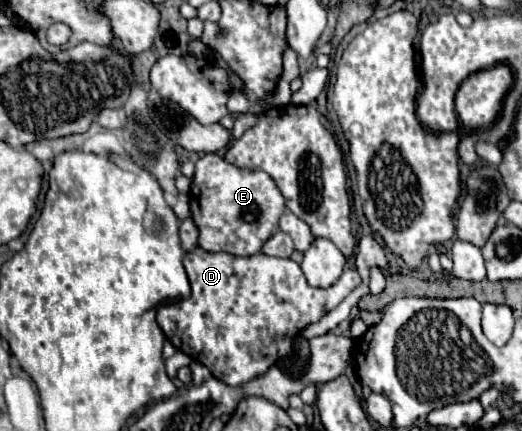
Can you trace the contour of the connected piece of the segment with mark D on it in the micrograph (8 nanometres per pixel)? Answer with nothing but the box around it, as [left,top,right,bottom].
[159,248,361,386]

